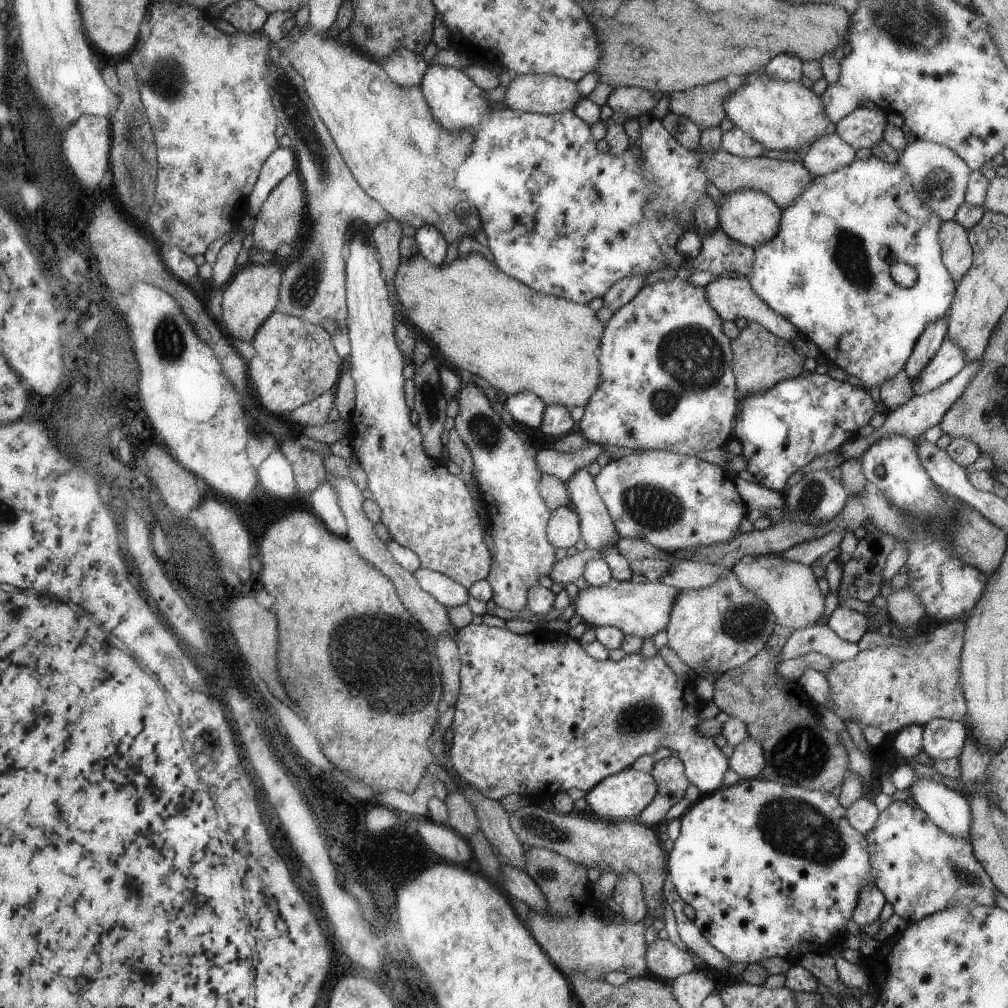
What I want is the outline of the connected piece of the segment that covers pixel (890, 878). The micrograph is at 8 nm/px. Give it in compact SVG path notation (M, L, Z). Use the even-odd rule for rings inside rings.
M895 801L890 806L879 812L876 824L865 834L867 840L867 849L875 874L875 885L882 891L887 902L893 904L893 911L899 914L908 924L918 922L935 912L942 912L960 905L974 908L979 906L996 907L995 884L984 870L982 863L974 856L971 839L968 837L955 837L942 830L920 807L910 806L906 801Z

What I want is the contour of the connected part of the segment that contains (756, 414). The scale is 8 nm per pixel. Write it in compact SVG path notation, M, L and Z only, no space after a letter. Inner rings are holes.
M809 372L807 376L784 377L768 390L740 399L732 437L741 444L746 469L756 478L756 482L770 490L784 493L788 488L786 482L794 472L817 456L838 451L846 441L858 435L858 430L869 423L875 412L878 412L876 403L861 387L837 381L829 375Z

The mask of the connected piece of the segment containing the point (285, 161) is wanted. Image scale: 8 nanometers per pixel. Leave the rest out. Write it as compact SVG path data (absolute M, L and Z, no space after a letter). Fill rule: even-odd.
M278 148L266 160L261 173L253 187L253 192L248 199L248 216L256 218L262 204L268 198L270 192L296 168L295 152L290 148Z

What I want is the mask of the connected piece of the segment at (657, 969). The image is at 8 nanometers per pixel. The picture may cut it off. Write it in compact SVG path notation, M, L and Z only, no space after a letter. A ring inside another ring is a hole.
M657 939L650 944L646 961L649 968L648 975L664 981L677 979L678 976L696 969L694 958L688 951L680 950L672 940Z

